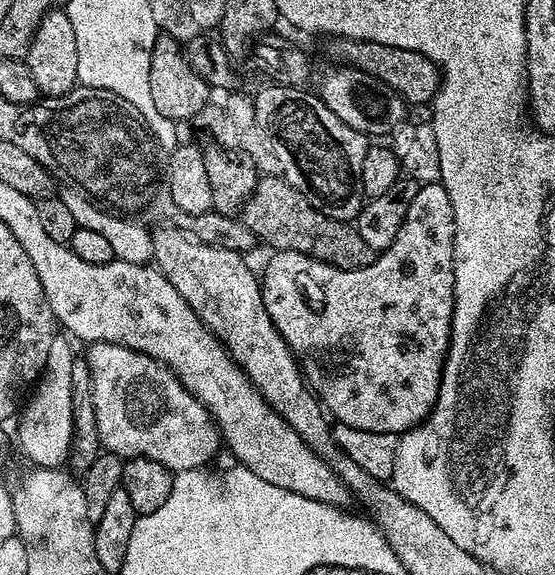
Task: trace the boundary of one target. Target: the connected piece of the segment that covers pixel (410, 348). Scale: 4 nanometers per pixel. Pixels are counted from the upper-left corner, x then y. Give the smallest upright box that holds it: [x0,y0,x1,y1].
[260,184,456,434]

